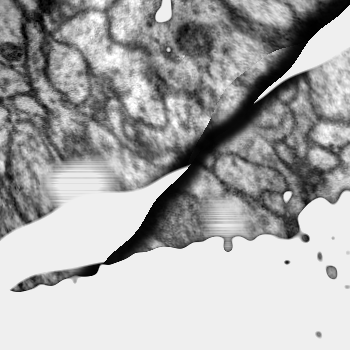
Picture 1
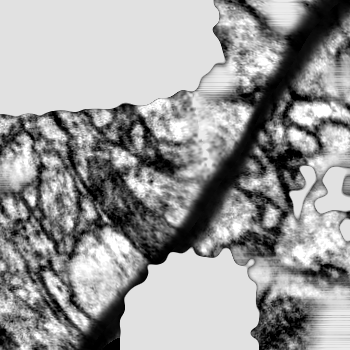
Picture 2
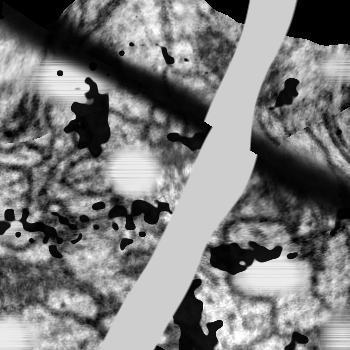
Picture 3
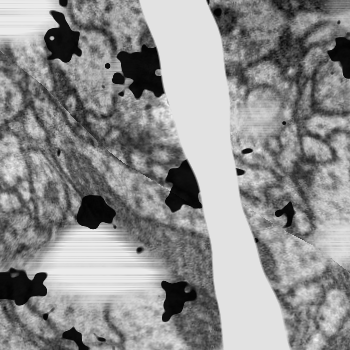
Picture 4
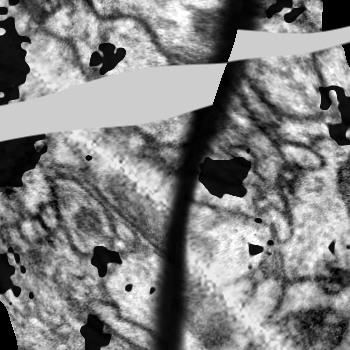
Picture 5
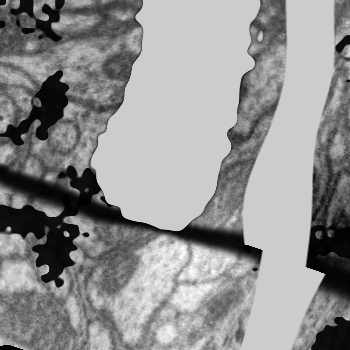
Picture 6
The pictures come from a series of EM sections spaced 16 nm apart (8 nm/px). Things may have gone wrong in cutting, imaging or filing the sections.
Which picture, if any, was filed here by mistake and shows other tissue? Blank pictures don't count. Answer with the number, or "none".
none

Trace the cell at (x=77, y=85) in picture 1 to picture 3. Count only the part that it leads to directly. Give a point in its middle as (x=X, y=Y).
(x=335, y=275)

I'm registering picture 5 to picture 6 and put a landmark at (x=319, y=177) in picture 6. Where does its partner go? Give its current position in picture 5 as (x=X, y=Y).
(x=101, y=180)

